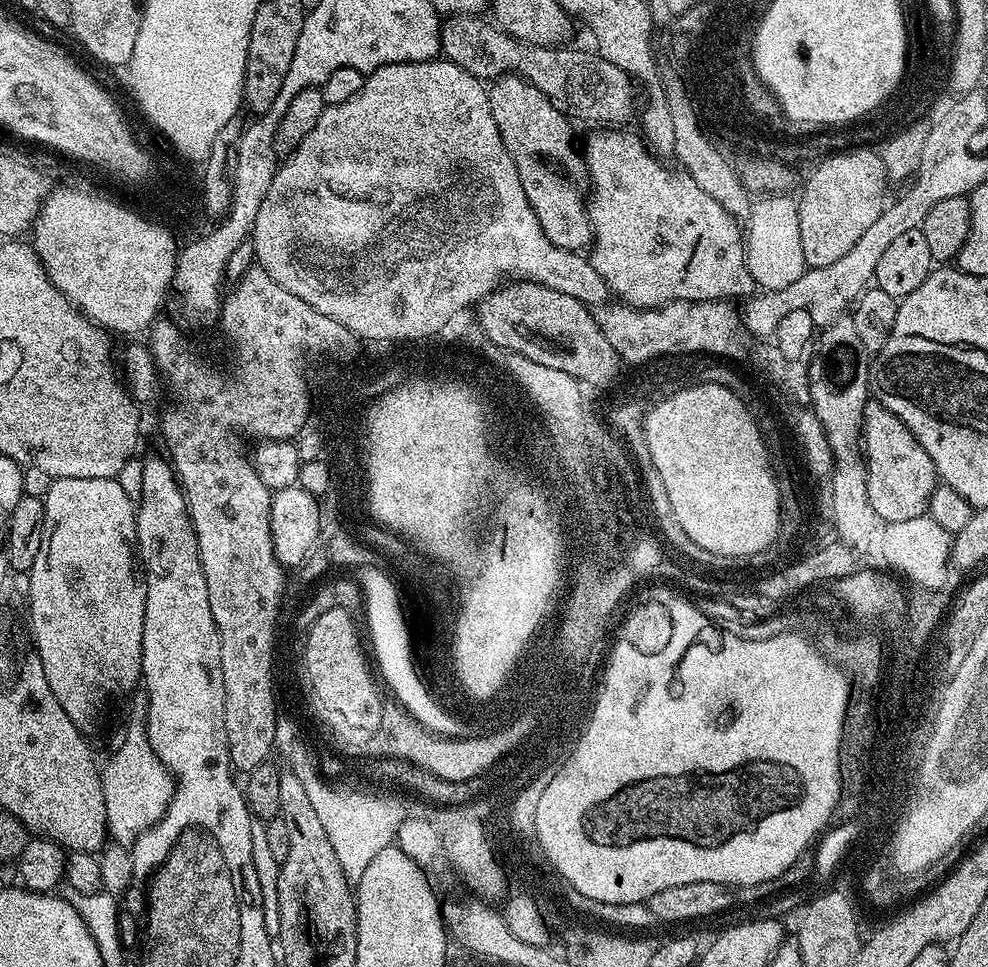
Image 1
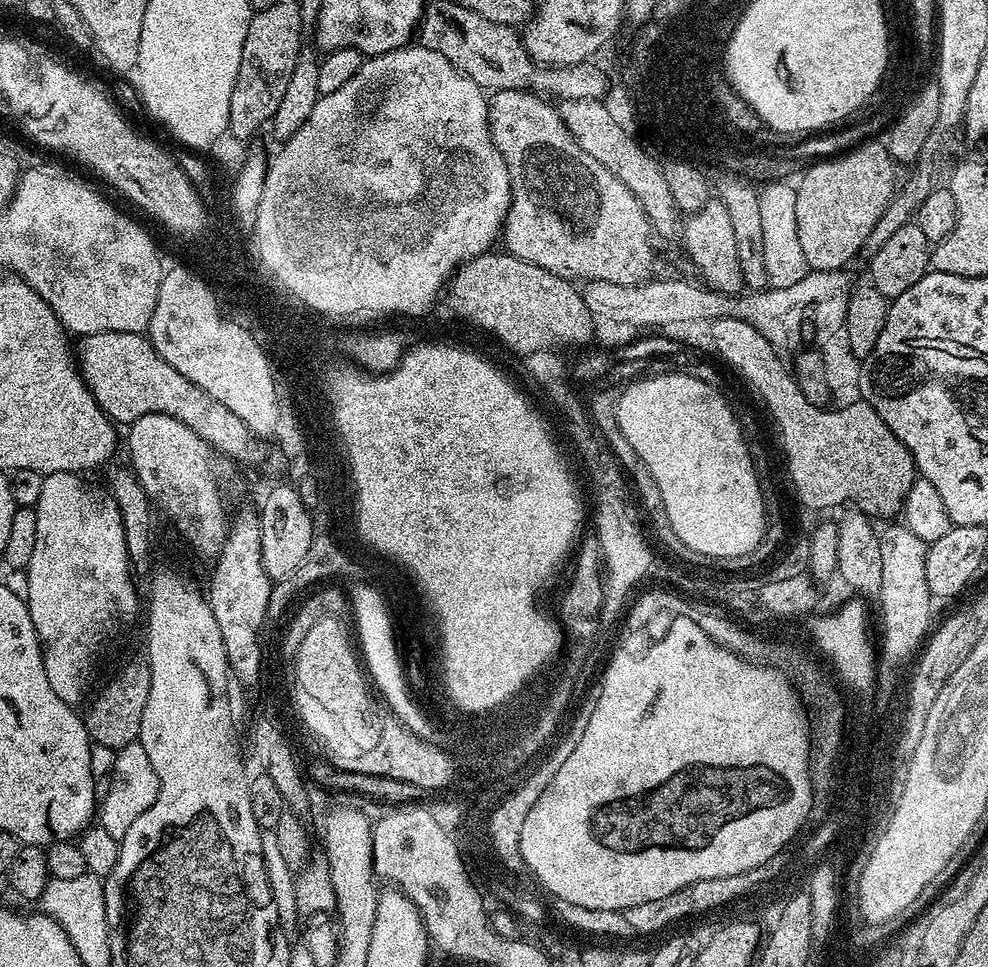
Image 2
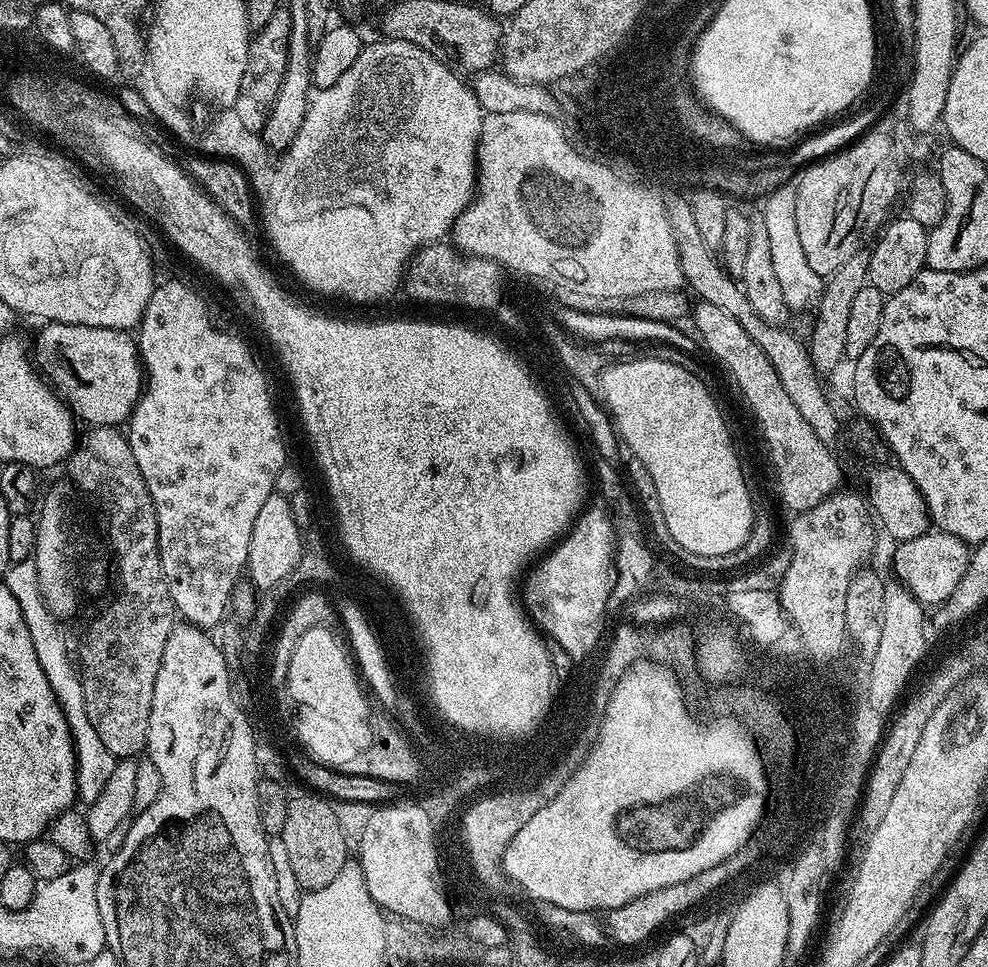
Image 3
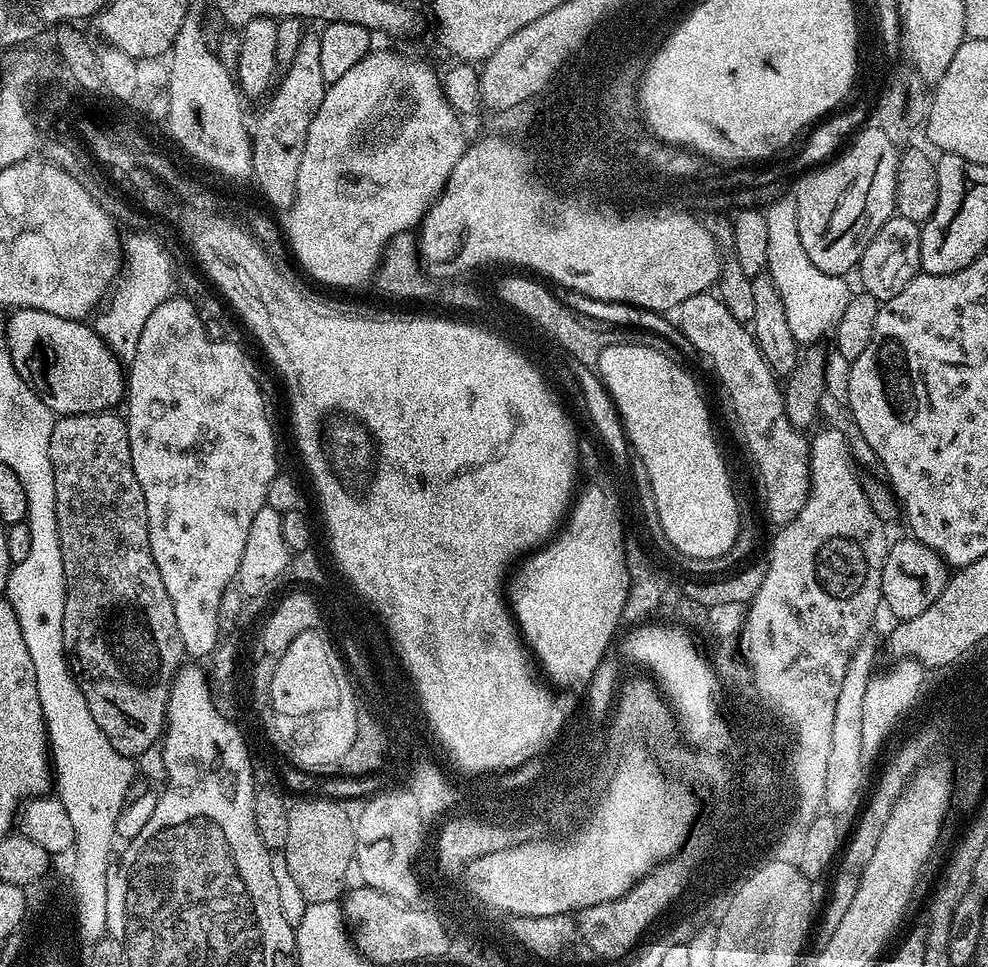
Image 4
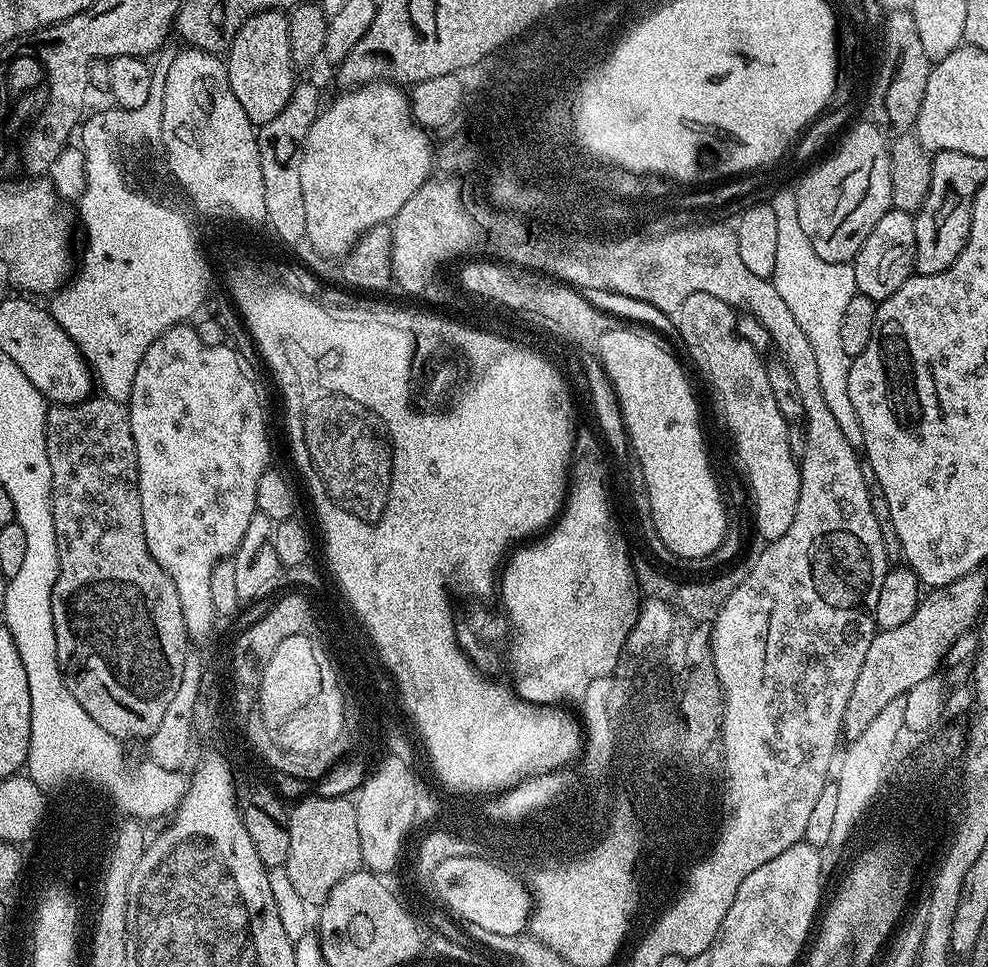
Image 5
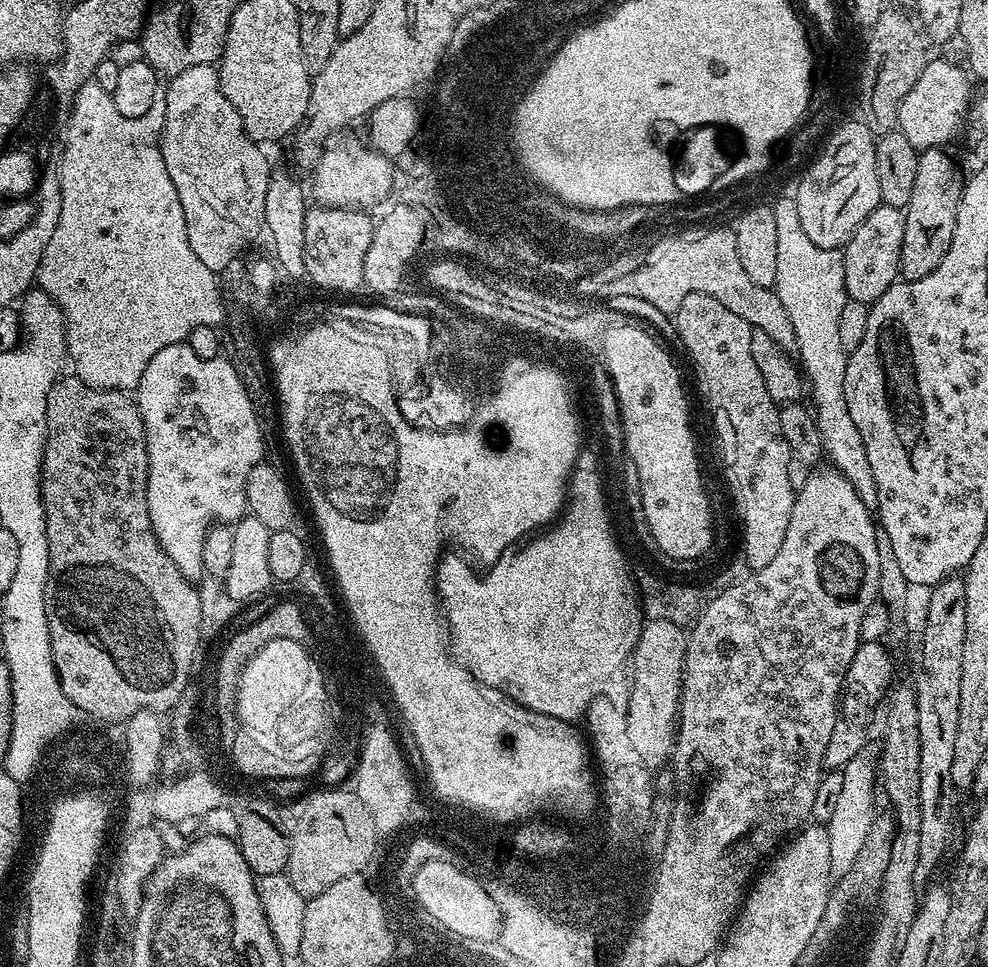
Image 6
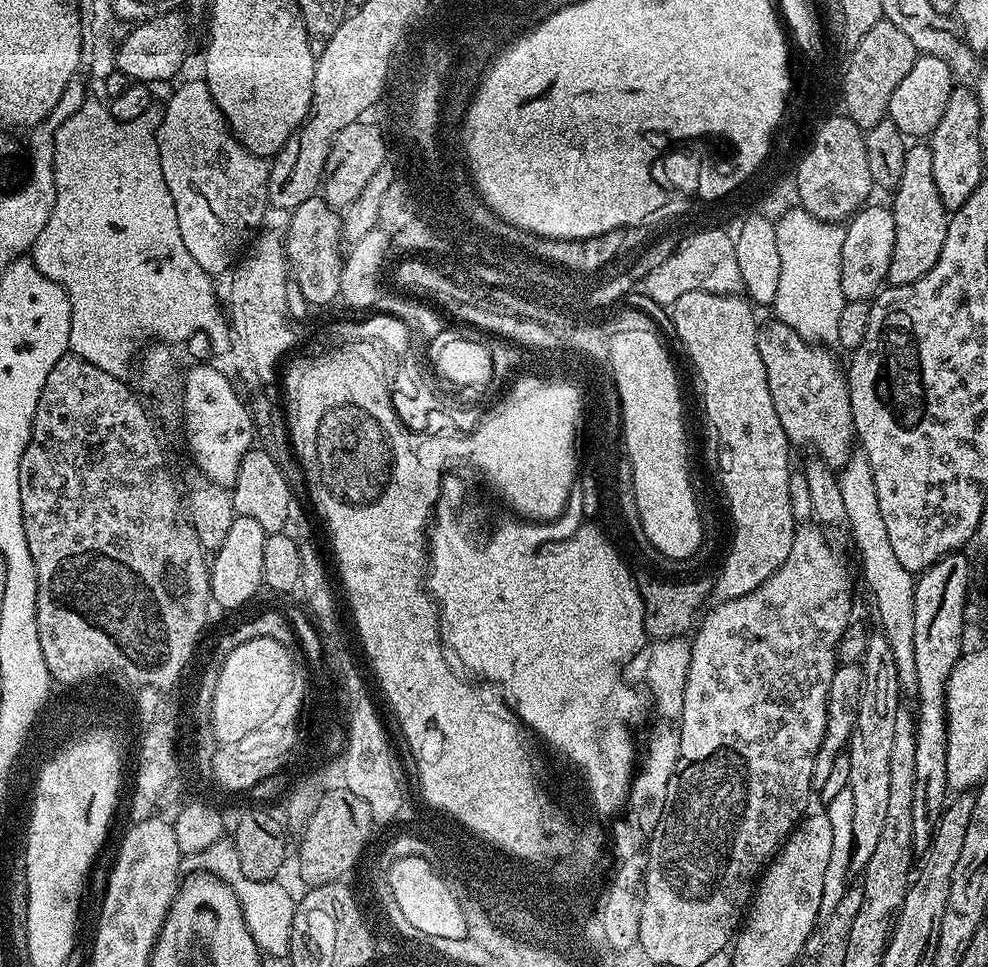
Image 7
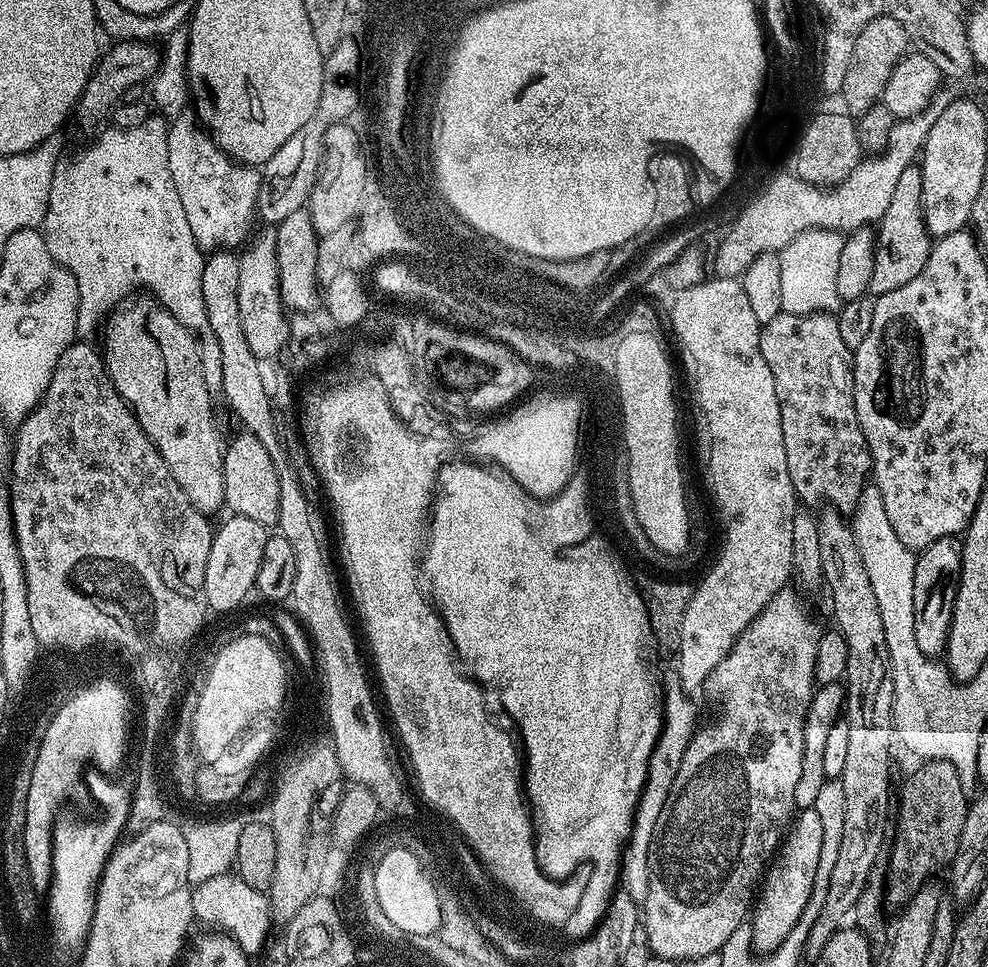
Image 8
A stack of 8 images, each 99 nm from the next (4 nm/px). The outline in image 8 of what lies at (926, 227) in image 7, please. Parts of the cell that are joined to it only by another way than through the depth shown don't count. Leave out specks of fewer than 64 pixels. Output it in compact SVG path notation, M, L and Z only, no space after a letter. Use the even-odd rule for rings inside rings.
M919 167L902 170L898 177L898 186L894 186L894 195L890 197L890 206L886 214L878 221L876 233L876 253L874 254L874 272L870 274L867 295L875 298L906 286L910 278L918 275L918 270L926 266L926 258L932 252L933 237L929 236L924 220L920 217L920 194L922 192L922 174Z

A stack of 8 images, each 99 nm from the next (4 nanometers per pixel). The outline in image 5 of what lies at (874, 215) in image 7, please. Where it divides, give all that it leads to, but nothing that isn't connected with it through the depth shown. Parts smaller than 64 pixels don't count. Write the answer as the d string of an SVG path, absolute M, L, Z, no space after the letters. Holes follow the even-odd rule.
M889 208L878 221L878 226L870 230L862 250L858 250L855 260L851 261L854 270L856 291L861 296L874 301L885 300L901 288L914 275L916 266L916 218L911 212Z

